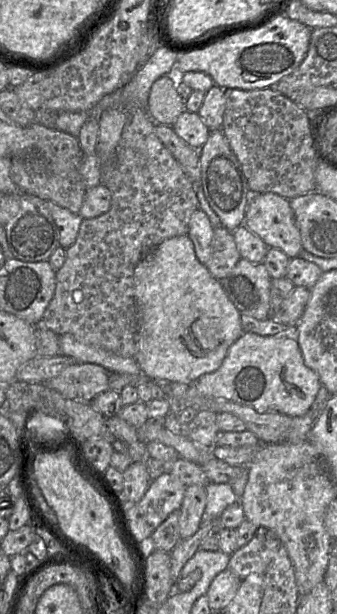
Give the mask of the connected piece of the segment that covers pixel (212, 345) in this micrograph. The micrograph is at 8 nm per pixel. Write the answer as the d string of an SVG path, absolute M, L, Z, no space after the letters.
M187 235L163 241L136 266L134 292L139 314L134 359L142 375L155 382L194 383L200 376L216 371L230 346L244 333L240 312L227 296L220 280L214 278L198 260Z

